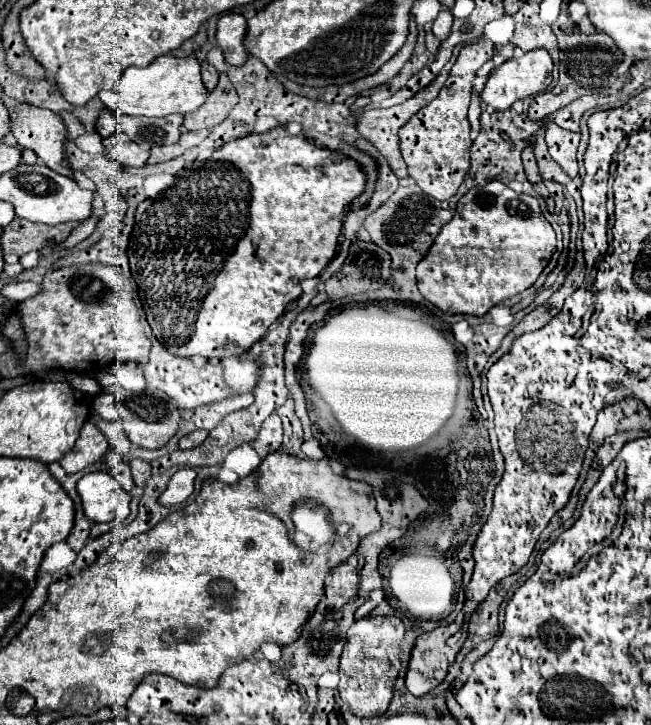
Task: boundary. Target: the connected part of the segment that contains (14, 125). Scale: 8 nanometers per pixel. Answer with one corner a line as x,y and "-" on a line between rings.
20,103
16,107
10,107
10,131
12,131
14,139
16,139
16,143
20,147
32,149
46,167
50,167
50,169
54,169
58,173
64,173
68,177
72,175
66,167
62,167
66,127
64,127
60,115
56,115
56,113
48,111
48,109
40,109
36,105
30,105
30,103

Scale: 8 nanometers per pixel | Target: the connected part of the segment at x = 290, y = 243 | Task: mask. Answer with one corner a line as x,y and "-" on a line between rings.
274,127
264,133
250,133
246,137
238,137
218,147
212,153
210,161
208,159
200,163
194,161
188,169
176,175
174,183
164,193
160,193
156,199
146,199
138,205
136,225
130,235
130,249
128,249
130,269
138,285
140,301
146,309
146,317
156,339
164,341
168,351
180,357
202,355
208,359
212,357
224,359
248,351
258,339
262,339
268,333
268,327
284,313
284,307
302,295
300,283
308,277
320,275
320,271
336,255
338,235
342,229
342,217
346,213
346,207
364,191
364,187
366,187
366,173
362,171
362,165
358,161
342,155
340,151
318,147
304,133
290,135
286,127

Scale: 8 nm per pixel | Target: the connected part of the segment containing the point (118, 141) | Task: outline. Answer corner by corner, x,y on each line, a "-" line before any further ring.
116,131
112,137
104,139
104,147
108,149
110,159
114,159
122,165
128,165
128,167
142,167
148,159
148,151
140,149
122,131

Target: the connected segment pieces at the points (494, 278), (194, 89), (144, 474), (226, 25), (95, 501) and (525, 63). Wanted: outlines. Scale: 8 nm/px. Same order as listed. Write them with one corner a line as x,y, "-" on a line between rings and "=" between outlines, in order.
494,179
482,187
470,189
458,201
456,215
440,229
434,239
434,245
428,249
426,257
416,267
418,289
424,299
428,299
444,313
464,313
482,317
490,307
528,289
548,265
554,251
556,235
552,225
544,219
540,211
538,199
526,193
516,193
502,181
=
160,55
148,67
136,69
128,67
122,77
120,85
116,87
118,93
118,109
126,115
146,115
146,117
166,117
170,113
190,113
196,111
206,101
206,89
200,77
200,63
194,55
188,57
172,57
=
132,459
130,461
130,467
132,467
132,477
134,477
134,485
136,487
144,487
150,473
152,473
152,467
148,461
142,461
142,459
=
226,13
218,19
216,41
230,65
242,65
246,61
246,49
242,39
246,35
246,19
240,13
=
94,471
78,481
84,513
96,523
126,519
130,515
130,493
106,471
=
534,49
524,53
520,59
508,59
504,65
500,65
498,69
494,69
488,75
488,83
484,87
484,91
480,93
482,101
498,111
506,111
512,107
514,101
518,99
526,99
530,95
536,95
540,91
546,89
546,79
552,73
552,57
548,55
548,51
544,49

